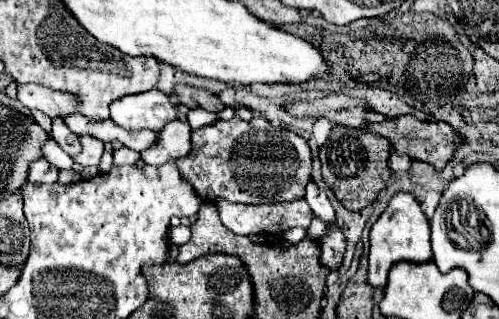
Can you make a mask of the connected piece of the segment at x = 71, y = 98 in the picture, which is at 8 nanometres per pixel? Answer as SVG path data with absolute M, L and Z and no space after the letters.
M19 85L19 95L17 99L29 107L29 109L39 109L45 115L49 115L51 119L55 117L65 117L71 113L77 113L81 107L79 97L75 97L73 93L67 91L55 91L43 85Z

